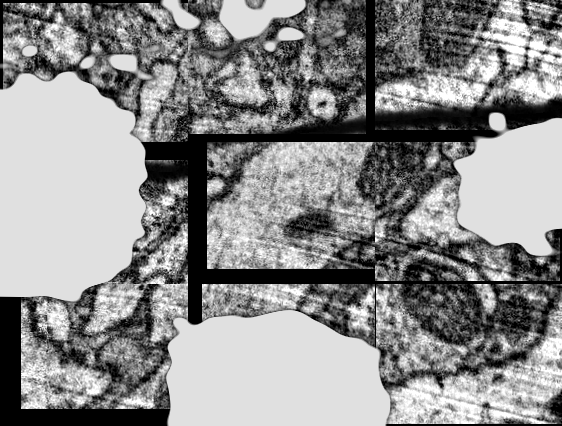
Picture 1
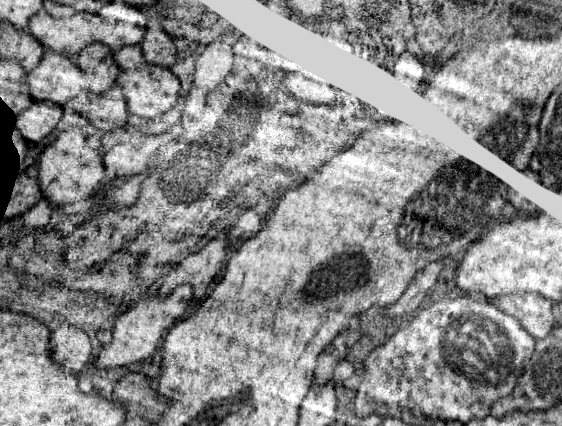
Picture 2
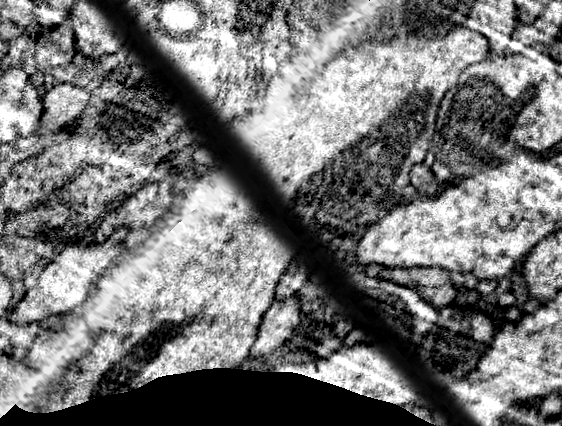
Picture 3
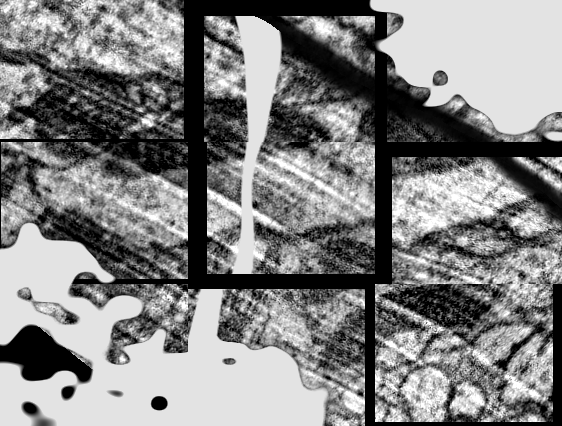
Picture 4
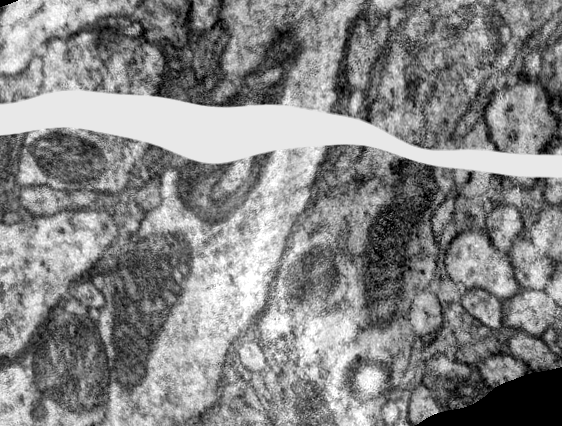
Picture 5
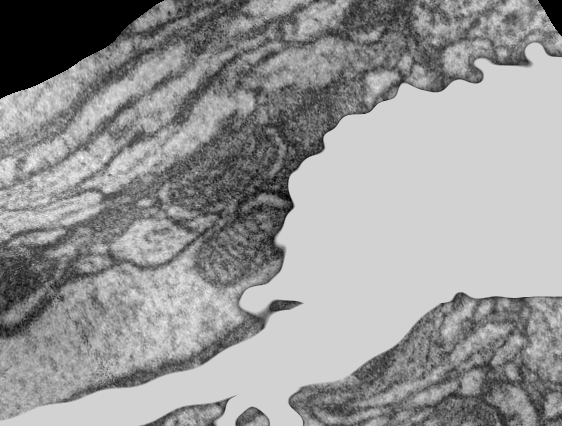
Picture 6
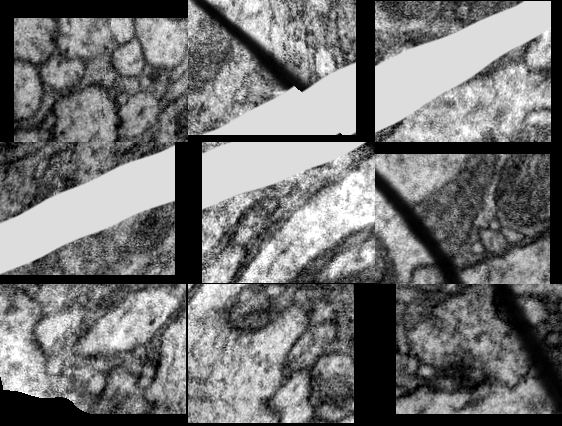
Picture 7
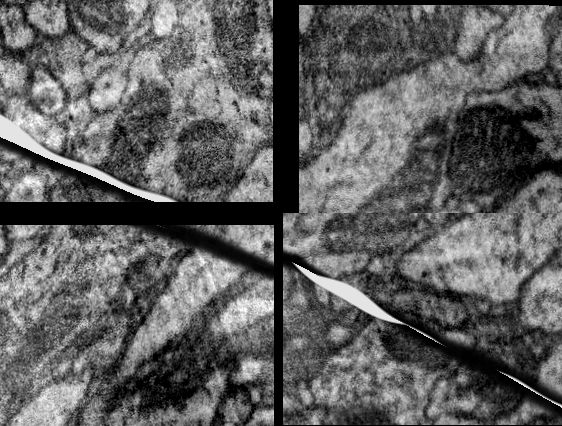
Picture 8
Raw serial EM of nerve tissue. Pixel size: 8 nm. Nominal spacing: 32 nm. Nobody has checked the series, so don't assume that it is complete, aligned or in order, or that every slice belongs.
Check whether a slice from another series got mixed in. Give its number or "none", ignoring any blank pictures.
6

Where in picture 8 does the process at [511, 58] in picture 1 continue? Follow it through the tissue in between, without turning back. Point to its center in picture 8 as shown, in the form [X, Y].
[476, 23]

